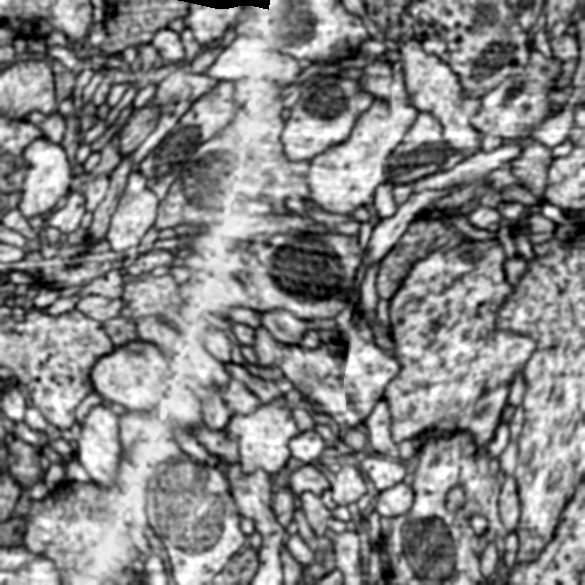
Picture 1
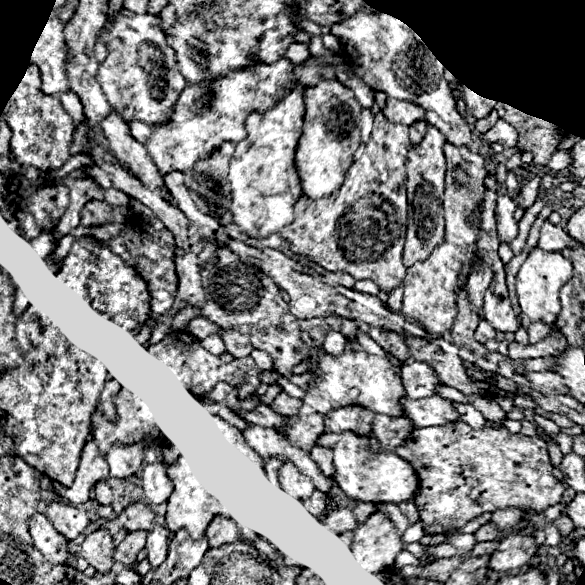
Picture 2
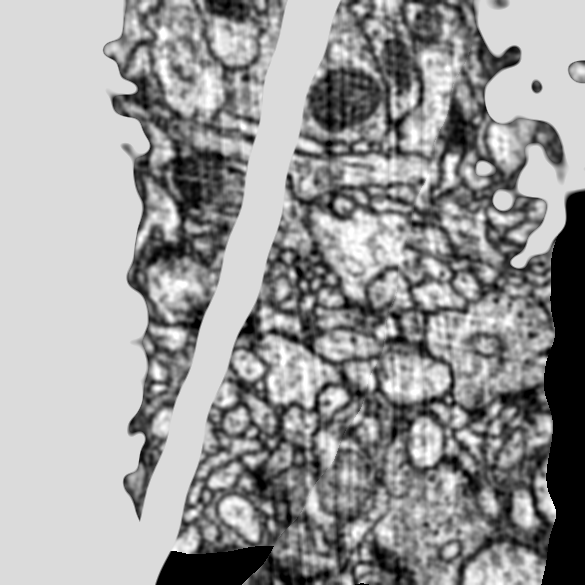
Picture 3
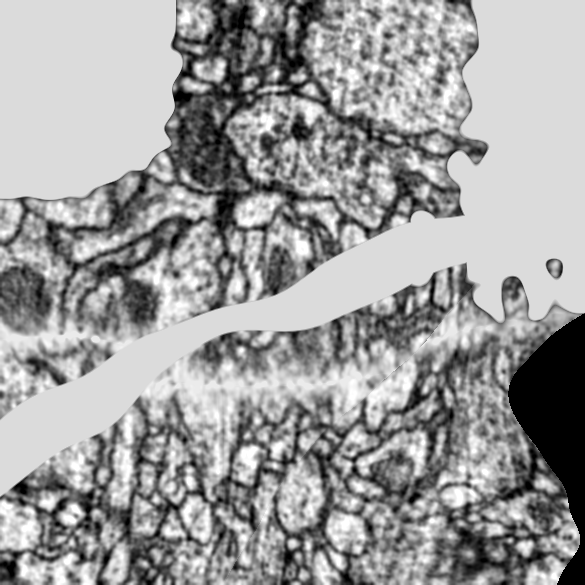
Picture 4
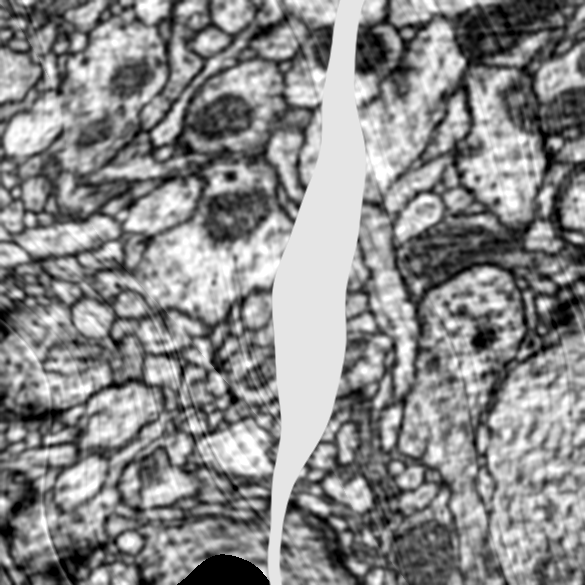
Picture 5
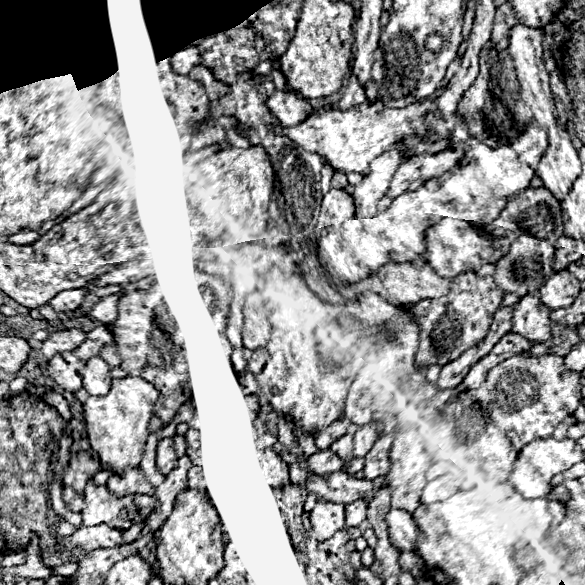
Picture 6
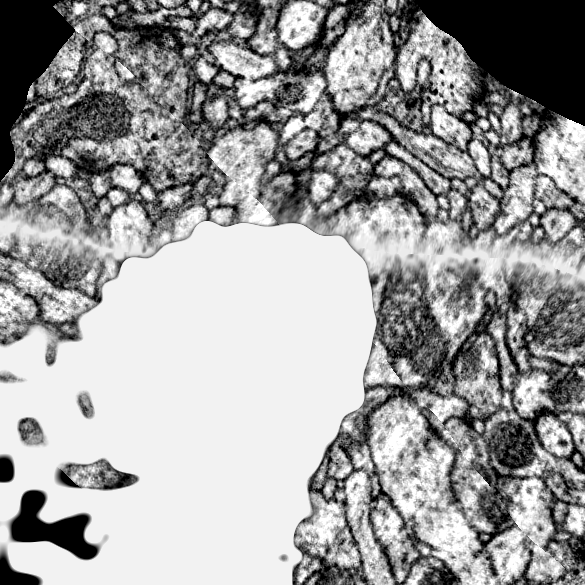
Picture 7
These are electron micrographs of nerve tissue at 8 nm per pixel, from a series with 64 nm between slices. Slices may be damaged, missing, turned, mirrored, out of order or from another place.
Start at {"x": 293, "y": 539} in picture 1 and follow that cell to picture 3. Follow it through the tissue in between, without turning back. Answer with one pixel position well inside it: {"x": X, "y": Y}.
{"x": 220, "y": 479}

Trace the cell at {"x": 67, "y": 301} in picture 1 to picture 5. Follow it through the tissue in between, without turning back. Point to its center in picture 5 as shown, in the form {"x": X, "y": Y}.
{"x": 66, "y": 291}

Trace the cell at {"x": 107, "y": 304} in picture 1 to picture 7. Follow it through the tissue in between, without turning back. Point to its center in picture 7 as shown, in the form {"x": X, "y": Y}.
{"x": 446, "y": 126}

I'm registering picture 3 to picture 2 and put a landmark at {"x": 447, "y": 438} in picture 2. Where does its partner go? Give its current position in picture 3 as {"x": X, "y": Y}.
{"x": 457, "y": 317}

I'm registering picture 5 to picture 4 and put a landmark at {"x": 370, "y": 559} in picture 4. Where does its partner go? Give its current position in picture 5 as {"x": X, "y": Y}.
{"x": 50, "y": 507}

